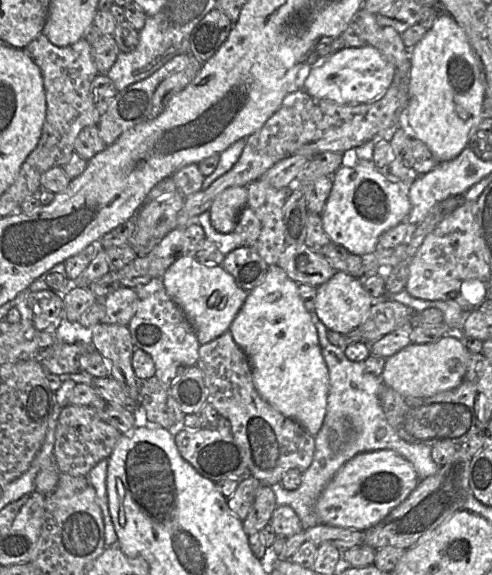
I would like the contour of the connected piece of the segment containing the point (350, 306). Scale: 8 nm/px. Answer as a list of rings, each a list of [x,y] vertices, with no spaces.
[[[336,271],[327,282],[317,287],[315,313],[328,330],[345,334],[360,327],[374,302],[373,297],[356,277]]]

